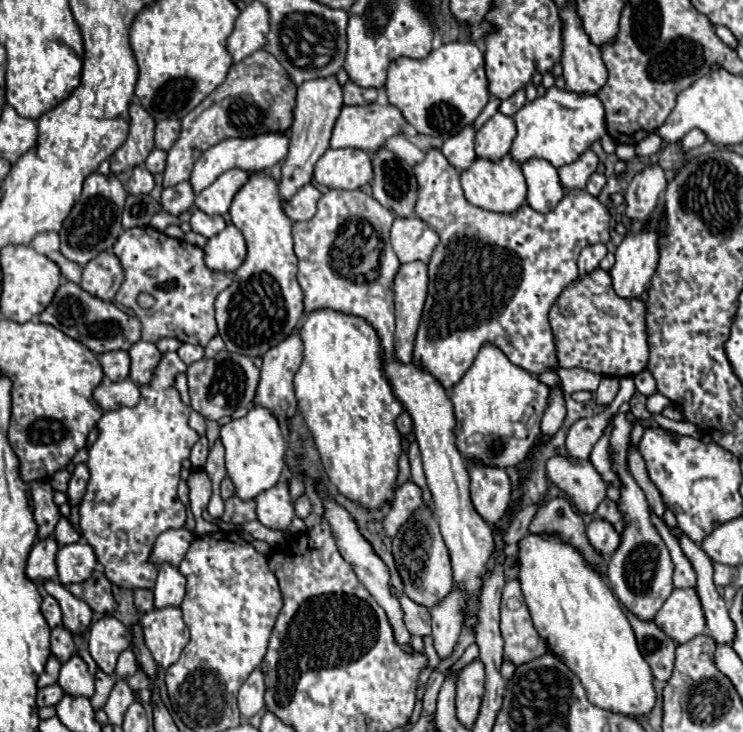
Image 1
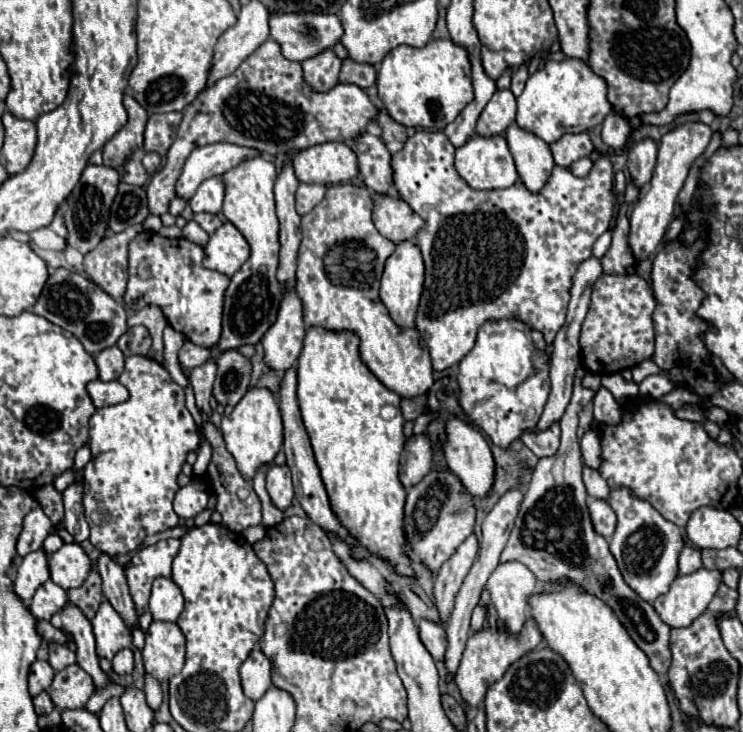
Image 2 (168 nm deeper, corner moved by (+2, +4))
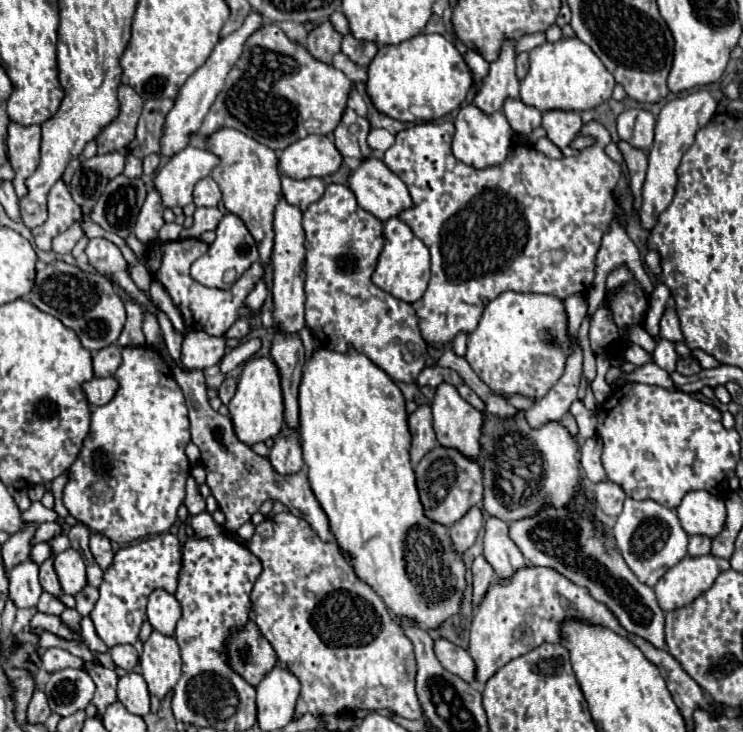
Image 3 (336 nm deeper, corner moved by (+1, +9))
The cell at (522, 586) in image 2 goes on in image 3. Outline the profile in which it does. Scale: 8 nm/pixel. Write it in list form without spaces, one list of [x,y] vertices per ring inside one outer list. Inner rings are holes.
[[[498,518],[486,520],[484,558],[494,568],[500,584],[508,584],[514,572],[526,566],[526,558],[520,554],[516,544],[508,538],[508,524]]]

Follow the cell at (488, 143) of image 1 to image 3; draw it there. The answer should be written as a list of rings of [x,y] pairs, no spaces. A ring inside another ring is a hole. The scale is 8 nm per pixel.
[[[506,40],[496,62],[490,64],[488,76],[482,82],[480,92],[474,96],[474,106],[484,114],[502,110],[508,98],[518,98],[518,78],[514,74],[514,42]]]

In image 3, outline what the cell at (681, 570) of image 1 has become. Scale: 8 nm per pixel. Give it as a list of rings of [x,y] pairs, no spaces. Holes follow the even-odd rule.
[[[690,536],[690,544],[688,544],[688,556],[696,558],[696,556],[704,556],[710,554],[710,538],[704,536]]]

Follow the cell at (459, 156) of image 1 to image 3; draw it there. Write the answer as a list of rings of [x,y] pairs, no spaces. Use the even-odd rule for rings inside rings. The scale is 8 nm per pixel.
[[[468,50],[468,52],[464,54],[464,60],[466,60],[468,68],[472,70],[474,90],[478,92],[478,90],[482,88],[482,80],[484,80],[484,76],[488,76],[488,66],[490,66],[490,64],[488,64],[476,50]]]

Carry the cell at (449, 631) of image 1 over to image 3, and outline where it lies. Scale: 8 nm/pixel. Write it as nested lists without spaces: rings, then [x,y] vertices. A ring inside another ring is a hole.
[[[474,506],[472,510],[468,510],[468,514],[460,522],[456,522],[456,526],[448,530],[454,552],[464,554],[470,546],[474,546],[480,528],[482,528],[482,512],[480,508]]]

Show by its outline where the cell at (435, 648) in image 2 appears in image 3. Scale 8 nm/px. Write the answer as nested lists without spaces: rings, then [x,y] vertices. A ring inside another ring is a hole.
[[[436,638],[434,640],[434,652],[436,652],[436,658],[440,660],[440,664],[448,672],[464,678],[466,682],[474,680],[474,662],[464,648],[452,644],[446,638]]]

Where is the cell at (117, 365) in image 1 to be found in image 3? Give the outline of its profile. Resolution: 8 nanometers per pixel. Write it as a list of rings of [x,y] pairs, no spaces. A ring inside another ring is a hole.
[[[106,346],[104,350],[98,350],[92,354],[94,360],[94,374],[104,378],[104,376],[114,376],[122,362],[122,352],[118,346]]]

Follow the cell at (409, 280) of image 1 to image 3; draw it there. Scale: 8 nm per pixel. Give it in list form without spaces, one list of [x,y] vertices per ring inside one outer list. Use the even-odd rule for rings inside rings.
[[[390,218],[388,222],[384,222],[384,250],[378,258],[372,282],[384,292],[392,294],[394,298],[414,304],[422,298],[428,280],[430,280],[430,254],[424,242],[420,242],[400,218]]]

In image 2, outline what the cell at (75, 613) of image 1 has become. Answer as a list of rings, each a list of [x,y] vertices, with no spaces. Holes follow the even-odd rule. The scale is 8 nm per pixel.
[[[69,603],[69,605],[65,605],[63,611],[59,611],[51,617],[51,623],[53,623],[53,627],[65,629],[67,633],[73,635],[75,645],[77,645],[77,651],[75,651],[77,665],[83,667],[83,671],[87,671],[91,675],[97,689],[103,689],[109,683],[113,683],[111,675],[99,667],[99,657],[95,653],[95,637],[91,631],[91,623],[81,613],[81,609],[77,609],[73,603]]]

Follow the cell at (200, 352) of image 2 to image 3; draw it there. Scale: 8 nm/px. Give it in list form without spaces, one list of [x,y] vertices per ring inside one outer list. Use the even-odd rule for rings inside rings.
[[[192,330],[184,336],[184,342],[182,342],[182,364],[186,368],[198,368],[198,370],[204,370],[208,366],[214,366],[222,360],[226,352],[226,338],[220,336],[208,336],[204,332],[198,332],[198,330]]]

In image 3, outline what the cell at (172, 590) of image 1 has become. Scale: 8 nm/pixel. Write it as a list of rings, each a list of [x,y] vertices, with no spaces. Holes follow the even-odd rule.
[[[158,588],[150,594],[148,598],[148,620],[154,630],[160,630],[162,634],[172,636],[174,626],[182,616],[180,602],[176,600],[174,594]]]

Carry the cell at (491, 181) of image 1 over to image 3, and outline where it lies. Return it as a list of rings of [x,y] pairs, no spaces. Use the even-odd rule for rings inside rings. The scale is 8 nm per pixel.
[[[468,104],[468,106],[460,108],[454,126],[456,126],[456,134],[454,134],[454,140],[452,140],[452,154],[458,160],[462,160],[464,164],[482,170],[482,168],[488,168],[488,166],[500,166],[506,160],[508,150],[512,146],[514,132],[508,126],[508,120],[504,118],[502,112],[488,116],[488,114],[480,112],[474,104]]]

